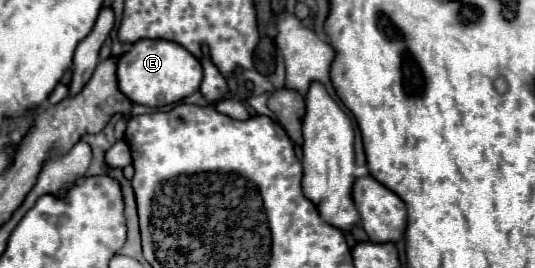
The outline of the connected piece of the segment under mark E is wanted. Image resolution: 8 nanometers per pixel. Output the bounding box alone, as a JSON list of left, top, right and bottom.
[117,40,203,106]

